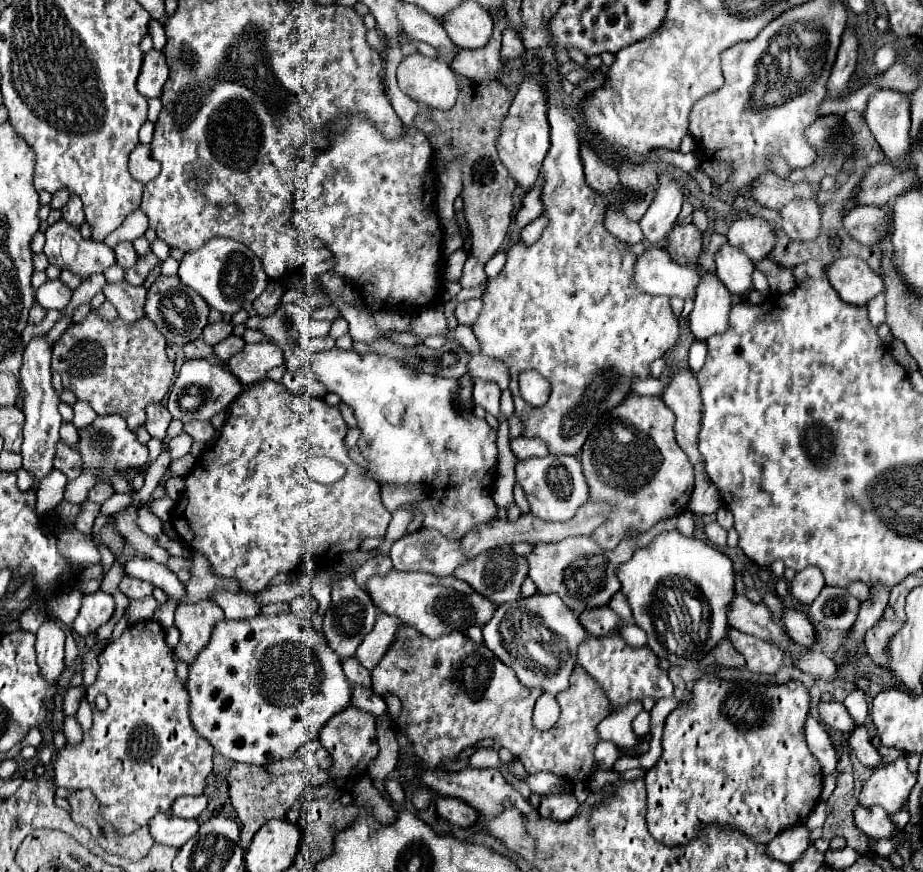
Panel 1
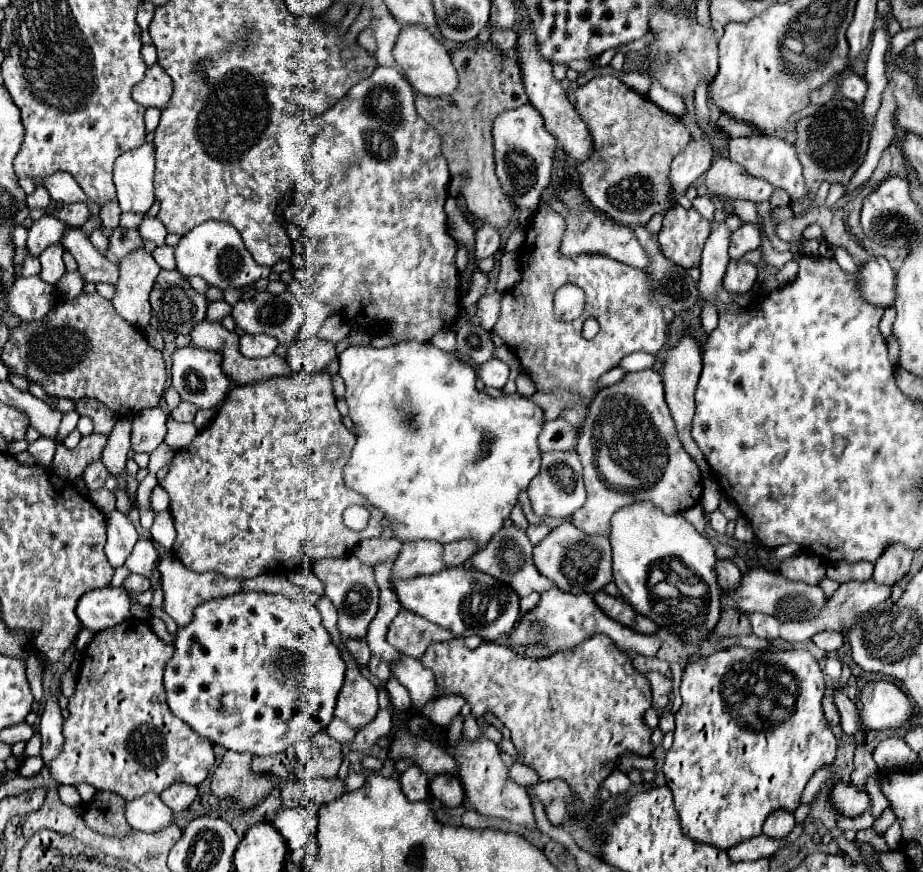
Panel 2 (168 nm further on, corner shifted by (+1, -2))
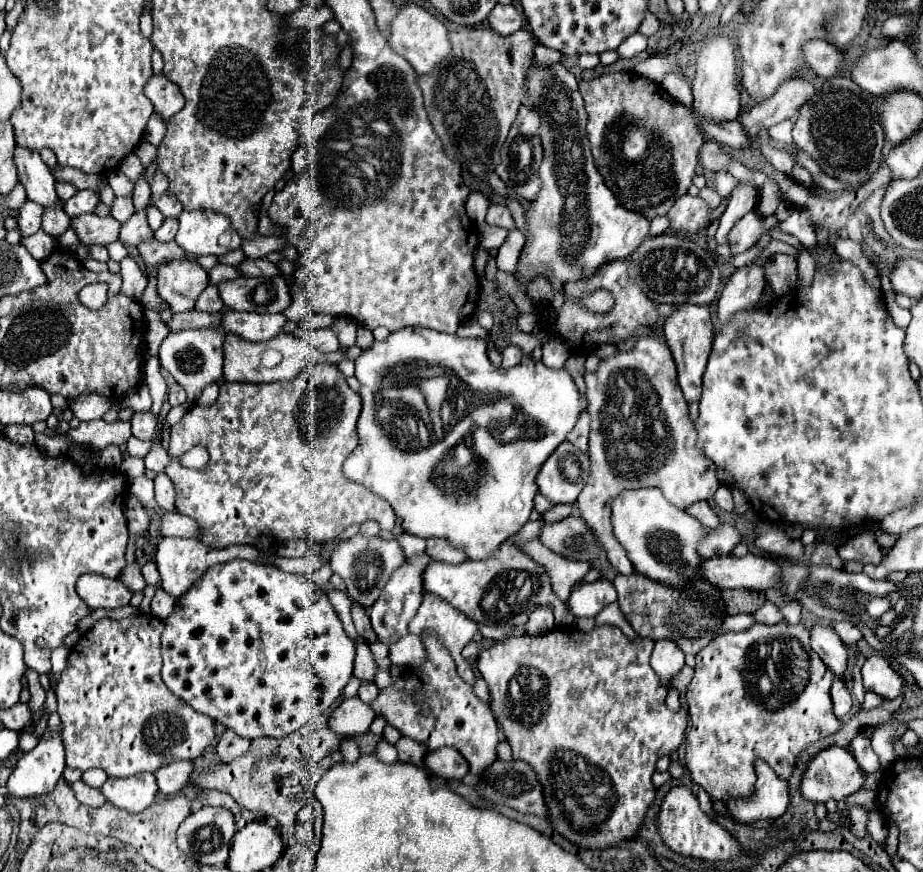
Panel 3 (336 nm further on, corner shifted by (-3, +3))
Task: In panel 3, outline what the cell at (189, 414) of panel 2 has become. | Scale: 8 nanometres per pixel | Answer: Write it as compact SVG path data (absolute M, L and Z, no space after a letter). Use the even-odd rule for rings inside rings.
M170 385L170 389L168 389L168 403L172 405L172 407L176 407L176 405L184 405L184 401L186 401L186 393L184 393L184 389L180 389L180 385Z

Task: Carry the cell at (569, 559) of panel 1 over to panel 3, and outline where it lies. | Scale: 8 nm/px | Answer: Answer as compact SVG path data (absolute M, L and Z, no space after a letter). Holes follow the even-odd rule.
M570 515L556 523L546 523L538 539L552 553L568 557L570 561L594 563L602 553L602 545L594 531L578 515Z

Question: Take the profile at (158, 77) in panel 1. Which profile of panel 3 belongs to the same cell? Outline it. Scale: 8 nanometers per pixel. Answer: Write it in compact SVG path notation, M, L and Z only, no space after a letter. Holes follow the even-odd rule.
M162 73L154 75L146 83L144 95L152 101L154 111L158 115L162 115L162 119L170 119L184 107L184 97L182 97L180 89Z

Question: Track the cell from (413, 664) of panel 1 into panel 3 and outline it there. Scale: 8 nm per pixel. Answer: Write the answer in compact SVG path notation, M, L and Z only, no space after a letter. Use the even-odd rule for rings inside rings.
M602 625L592 629L590 633L578 633L578 631L562 631L562 629L554 629L546 635L522 635L522 637L514 637L514 639L506 639L500 643L494 643L486 649L482 649L478 653L478 671L484 677L484 681L488 683L488 691L492 697L492 711L498 719L498 723L508 729L508 743L512 747L512 755L514 759L526 761L538 775L542 789L544 789L544 799L550 811L550 821L554 825L554 829L564 835L568 841L580 845L580 847L610 847L616 843L622 843L626 839L632 839L648 805L654 801L654 787L650 783L650 777L654 773L654 765L660 757L668 755L670 751L676 751L678 745L684 741L684 729L688 725L688 713L684 709L680 709L678 713L666 709L664 699L668 695L668 691L662 687L662 683L658 681L658 677L654 675L648 659L652 653L654 643L650 639L638 639L638 641L628 641L624 637L624 633L614 627L614 625ZM510 681L524 681L524 695L514 695L510 697Z

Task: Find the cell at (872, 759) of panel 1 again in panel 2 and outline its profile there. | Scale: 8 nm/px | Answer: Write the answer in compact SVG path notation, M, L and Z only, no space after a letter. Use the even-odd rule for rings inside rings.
M842 688L834 690L832 700L834 700L834 704L836 704L838 712L840 712L840 718L842 718L840 724L842 724L844 732L850 734L850 736L854 736L854 738L860 738L860 736L856 736L858 730L860 730L860 716L858 716L856 704L846 696L846 692Z

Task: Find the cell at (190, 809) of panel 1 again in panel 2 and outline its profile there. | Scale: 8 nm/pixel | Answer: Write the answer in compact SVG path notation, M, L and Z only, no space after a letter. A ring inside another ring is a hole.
M176 782L168 786L168 790L162 790L160 798L172 812L182 812L194 802L196 794L198 794L196 786L186 786L186 782Z

